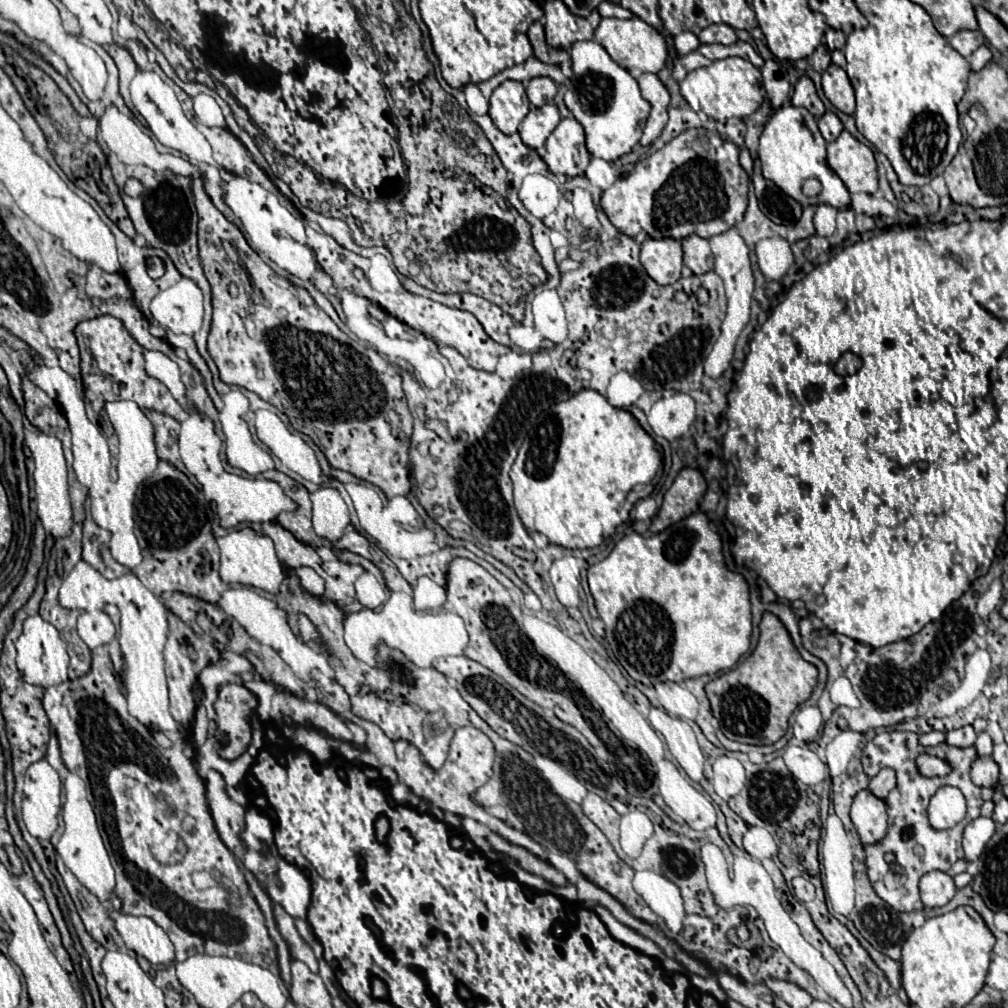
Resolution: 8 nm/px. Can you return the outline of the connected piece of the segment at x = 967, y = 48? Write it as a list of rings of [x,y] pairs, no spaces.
[[[964,30],[964,32],[958,32],[956,36],[948,38],[948,42],[958,54],[968,58],[984,42],[984,36],[982,36],[980,30],[974,30],[974,32],[972,30]]]

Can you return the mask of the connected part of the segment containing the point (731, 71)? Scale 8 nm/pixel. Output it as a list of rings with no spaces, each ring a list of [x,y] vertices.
[[[724,58],[716,60],[706,68],[690,72],[680,83],[680,93],[695,111],[703,111],[714,120],[726,118],[746,118],[758,110],[764,100],[764,88],[760,84],[760,70],[754,68],[744,58]]]

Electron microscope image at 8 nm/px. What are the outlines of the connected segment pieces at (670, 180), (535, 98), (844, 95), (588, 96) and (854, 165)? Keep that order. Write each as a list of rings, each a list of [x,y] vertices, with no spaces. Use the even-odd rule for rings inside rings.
[[[704,128],[686,130],[686,132],[682,132],[680,136],[672,138],[664,148],[660,148],[660,150],[654,152],[654,154],[650,154],[644,162],[638,162],[628,176],[618,178],[608,190],[604,190],[604,192],[602,192],[600,206],[602,206],[604,214],[608,216],[608,220],[610,220],[620,232],[624,232],[626,236],[632,236],[632,238],[636,238],[640,232],[644,232],[646,238],[656,238],[656,240],[660,240],[660,238],[684,240],[684,238],[688,238],[690,234],[698,234],[700,238],[718,236],[718,234],[726,232],[728,228],[734,228],[740,220],[744,220],[744,212],[746,212],[746,208],[748,208],[748,176],[746,176],[746,172],[742,170],[742,166],[740,166],[740,162],[738,162],[738,154],[740,154],[740,148],[738,148],[734,142],[730,142],[728,138],[722,138],[716,130],[712,130],[712,136],[710,136],[708,130],[704,130]]]
[[[532,78],[526,86],[526,94],[532,106],[540,108],[544,104],[552,104],[556,96],[556,84],[550,78]]]
[[[830,64],[822,72],[822,90],[824,90],[826,98],[840,112],[854,114],[854,90],[852,90],[852,84],[850,84],[846,72],[840,66]]]
[[[576,42],[570,48],[570,56],[574,76],[564,94],[564,102],[586,132],[586,148],[590,156],[614,162],[628,154],[640,140],[650,104],[640,96],[638,82],[630,76],[630,72],[610,60],[608,52],[598,42]]]
[[[846,130],[832,144],[828,144],[828,166],[852,194],[874,194],[878,190],[876,160],[872,150]]]

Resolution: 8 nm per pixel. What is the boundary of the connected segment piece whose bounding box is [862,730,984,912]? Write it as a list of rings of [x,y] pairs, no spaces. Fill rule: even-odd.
[[[880,732],[876,738],[872,738],[864,752],[862,752],[862,768],[866,774],[878,774],[882,768],[892,768],[896,772],[896,788],[888,794],[888,798],[884,800],[888,806],[888,836],[878,842],[878,844],[865,846],[865,865],[868,870],[868,878],[876,890],[876,894],[890,904],[892,908],[896,908],[896,912],[916,912],[922,910],[922,900],[920,900],[920,890],[918,890],[918,882],[924,874],[932,872],[932,870],[942,870],[948,872],[950,866],[960,860],[962,854],[962,832],[964,832],[964,824],[968,824],[968,820],[974,820],[980,816],[980,806],[982,806],[982,796],[980,796],[980,788],[976,784],[972,784],[970,780],[970,764],[976,758],[976,750],[974,748],[954,748],[948,744],[938,744],[938,746],[928,746],[924,748],[918,742],[918,734],[916,732]],[[922,752],[934,754],[938,758],[944,758],[952,764],[952,772],[944,778],[924,778],[918,774],[914,758]],[[942,786],[956,786],[962,790],[966,802],[968,802],[968,812],[966,818],[956,824],[950,830],[934,830],[928,824],[928,800],[936,794],[938,788]]]

